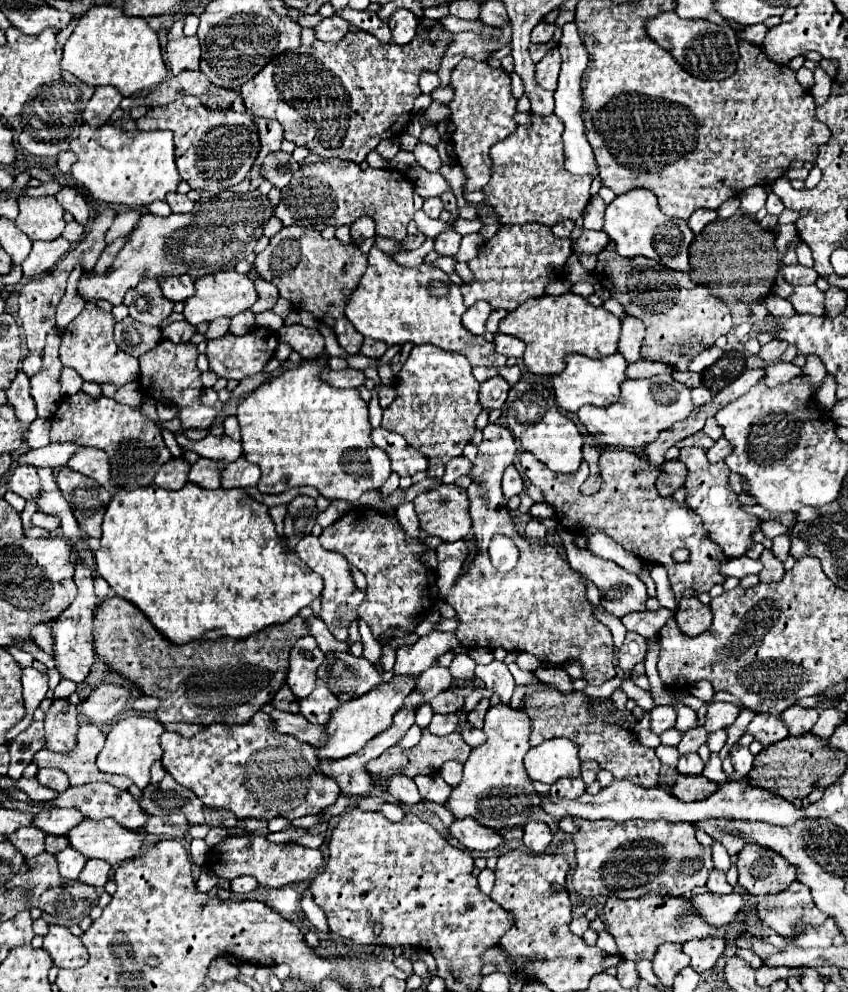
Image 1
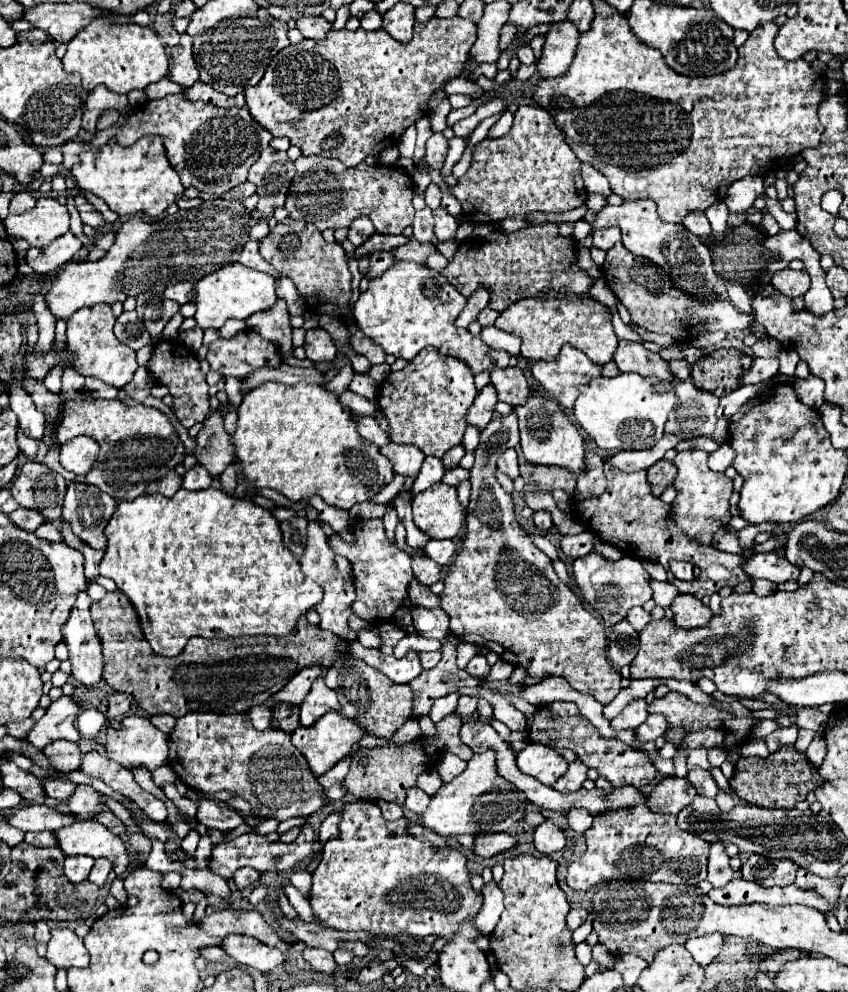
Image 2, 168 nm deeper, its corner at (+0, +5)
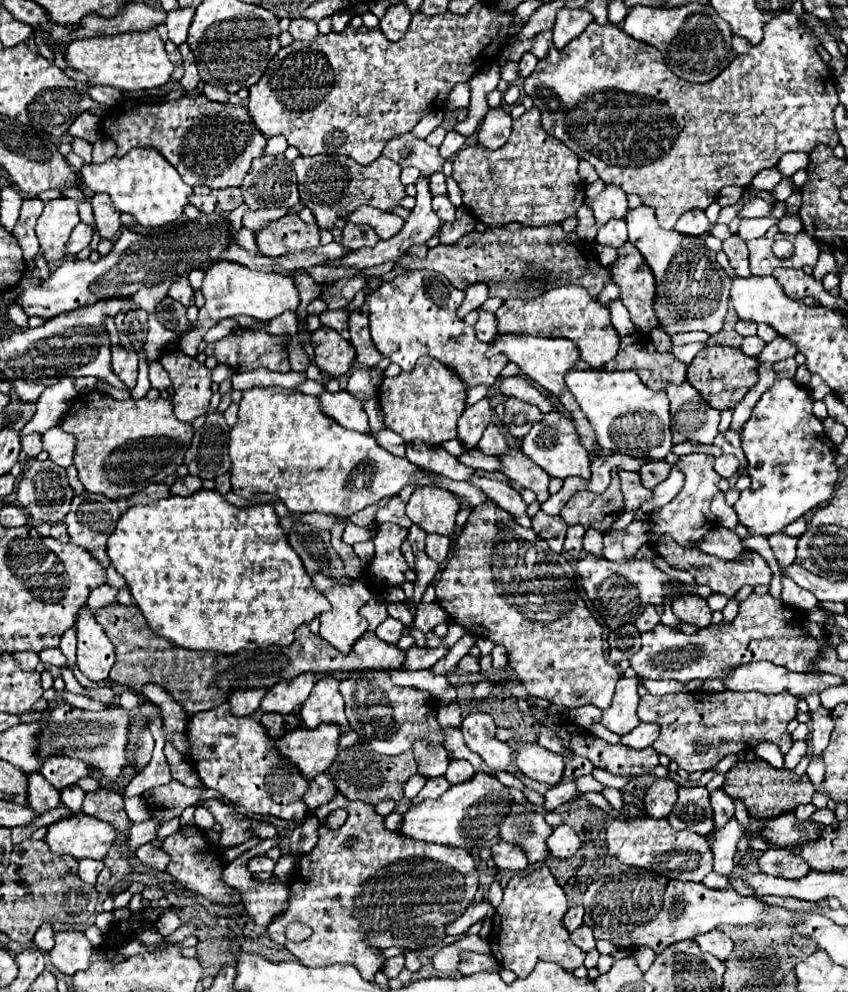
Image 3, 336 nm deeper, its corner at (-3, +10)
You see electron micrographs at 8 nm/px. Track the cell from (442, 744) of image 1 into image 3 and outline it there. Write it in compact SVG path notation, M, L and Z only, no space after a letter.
M355 744L351 748L339 750L337 758L333 760L327 774L333 778L335 788L349 800L363 800L367 804L377 804L383 798L401 800L403 798L403 784L417 772L417 764L413 752L401 756L381 756L371 752L367 744Z

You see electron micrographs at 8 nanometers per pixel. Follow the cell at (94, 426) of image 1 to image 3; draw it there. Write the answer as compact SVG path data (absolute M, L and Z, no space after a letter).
M133 398L125 402L115 400L113 410L105 410L103 414L91 416L91 418L71 418L71 420L63 418L59 426L61 430L73 434L77 440L73 466L77 468L79 480L85 486L85 490L93 494L103 494L111 500L129 498L131 494L143 490L147 484L159 484L163 482L165 476L171 476L183 464L183 456L193 438L193 426L177 420L173 414L171 400L165 400L165 398L159 398L153 402L133 400Z

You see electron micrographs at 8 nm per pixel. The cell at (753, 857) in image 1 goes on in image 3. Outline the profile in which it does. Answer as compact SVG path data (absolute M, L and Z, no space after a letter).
M773 848L763 852L763 856L759 858L759 868L765 874L781 878L803 878L807 876L807 872L811 872L809 864L801 860L801 856L795 856L785 848Z

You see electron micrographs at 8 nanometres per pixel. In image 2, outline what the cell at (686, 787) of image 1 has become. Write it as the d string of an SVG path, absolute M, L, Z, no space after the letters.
M664 777L650 793L648 807L656 813L676 815L684 805L688 805L696 795L692 783L686 777Z

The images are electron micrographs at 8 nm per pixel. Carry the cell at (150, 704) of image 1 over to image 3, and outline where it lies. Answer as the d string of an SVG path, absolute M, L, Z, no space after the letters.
M95 686L95 688L85 688L85 696L89 696L91 700L99 700L99 702L113 702L115 694L111 688L107 686Z

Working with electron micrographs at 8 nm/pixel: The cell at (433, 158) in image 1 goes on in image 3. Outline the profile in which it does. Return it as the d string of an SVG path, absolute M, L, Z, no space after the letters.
M449 130L447 136L445 136L445 140L443 140L443 144L441 144L441 148L439 148L439 152L441 152L441 156L447 160L447 158L451 158L455 152L459 152L459 150L465 146L465 142L467 142L465 136L461 136L461 134L455 132L455 130Z

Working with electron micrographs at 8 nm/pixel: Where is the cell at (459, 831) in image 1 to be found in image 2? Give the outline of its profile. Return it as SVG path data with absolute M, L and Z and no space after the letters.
M484 833L474 837L474 853L480 857L492 857L516 845L516 839L508 833Z

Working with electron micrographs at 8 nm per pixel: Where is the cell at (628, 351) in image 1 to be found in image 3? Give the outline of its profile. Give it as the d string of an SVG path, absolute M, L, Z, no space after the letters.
M643 336L623 338L617 356L605 368L633 370L641 382L655 392L665 390L669 384L683 384L687 370L671 352L657 352L653 342Z

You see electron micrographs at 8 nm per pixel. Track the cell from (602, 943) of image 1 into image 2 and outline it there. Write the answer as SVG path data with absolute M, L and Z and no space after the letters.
M596 943L594 945L592 955L594 955L594 961L598 961L600 967L606 967L606 969L610 969L614 965L614 961L616 961L616 957L602 943Z

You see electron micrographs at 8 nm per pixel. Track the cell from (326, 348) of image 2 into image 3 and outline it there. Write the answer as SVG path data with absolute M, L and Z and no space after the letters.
M321 326L311 334L311 346L315 348L315 364L331 378L347 374L355 360L355 348L341 338L333 328Z

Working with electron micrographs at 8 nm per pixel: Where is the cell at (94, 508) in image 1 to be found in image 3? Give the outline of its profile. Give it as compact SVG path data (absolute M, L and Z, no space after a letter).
M75 496L71 502L71 512L65 516L65 526L71 544L85 548L103 566L109 566L109 556L105 552L107 536L115 532L115 520L121 512L115 500L103 498L103 502L91 502L87 496Z

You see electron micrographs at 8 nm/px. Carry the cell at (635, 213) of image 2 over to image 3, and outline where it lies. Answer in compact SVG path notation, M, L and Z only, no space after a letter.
M639 206L635 210L629 210L625 218L629 226L629 242L643 254L647 266L651 268L655 276L655 314L659 316L661 328L669 334L675 336L679 332L691 332L691 330L703 330L707 334L717 334L723 328L725 316L727 316L727 306L729 306L729 288L731 288L731 278L729 274L717 264L715 252L711 252L705 246L703 236L683 236L675 230L663 230L657 224L655 212L647 206Z

